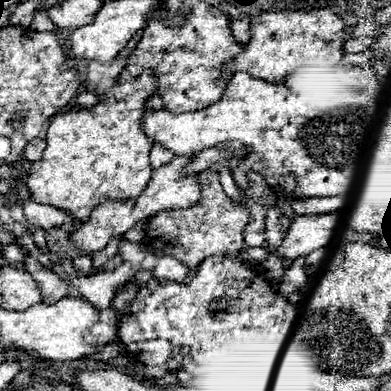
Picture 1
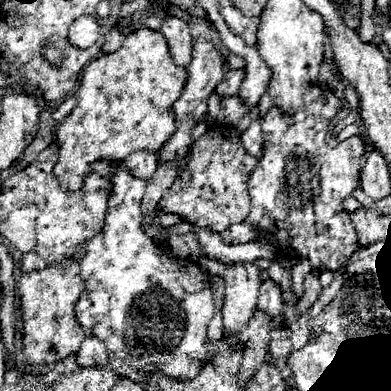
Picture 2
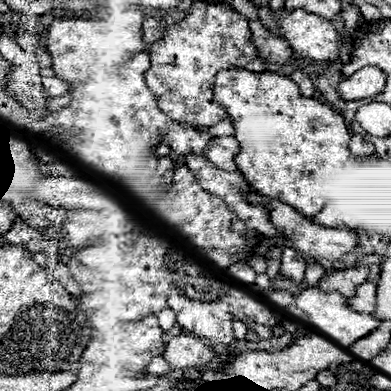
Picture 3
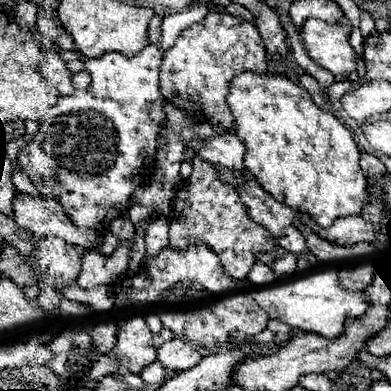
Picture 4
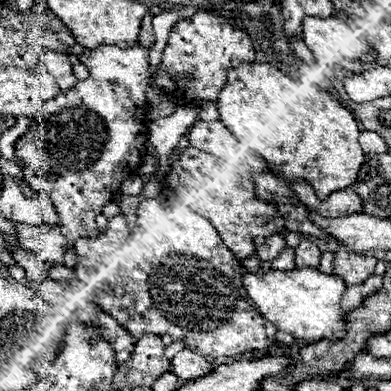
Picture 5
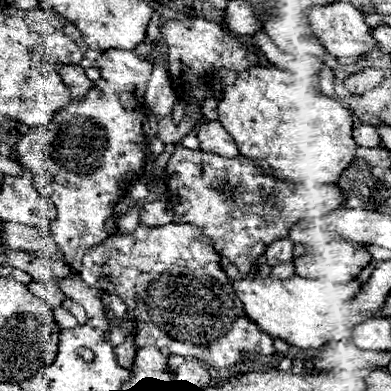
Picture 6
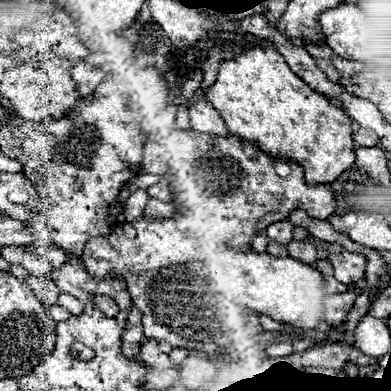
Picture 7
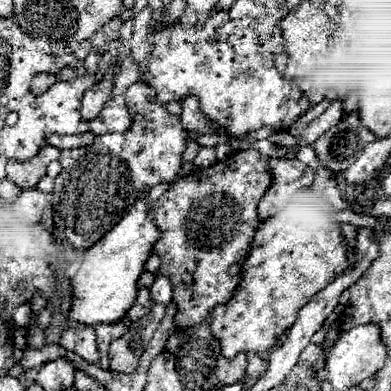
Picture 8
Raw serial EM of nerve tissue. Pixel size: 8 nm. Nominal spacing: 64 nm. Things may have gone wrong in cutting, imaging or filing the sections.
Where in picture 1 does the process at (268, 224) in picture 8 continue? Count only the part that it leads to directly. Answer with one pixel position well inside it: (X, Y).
(98, 155)

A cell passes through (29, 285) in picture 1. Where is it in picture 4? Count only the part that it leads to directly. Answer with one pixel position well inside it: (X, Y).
(359, 278)

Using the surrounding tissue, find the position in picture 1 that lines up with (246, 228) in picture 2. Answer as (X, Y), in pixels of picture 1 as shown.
(250, 244)

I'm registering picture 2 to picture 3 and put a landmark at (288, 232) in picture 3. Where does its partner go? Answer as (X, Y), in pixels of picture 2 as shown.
(204, 92)

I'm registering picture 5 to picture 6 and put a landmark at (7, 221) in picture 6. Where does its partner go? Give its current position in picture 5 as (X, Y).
(1, 216)

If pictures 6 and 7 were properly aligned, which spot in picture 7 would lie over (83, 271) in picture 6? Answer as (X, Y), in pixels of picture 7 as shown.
(84, 268)

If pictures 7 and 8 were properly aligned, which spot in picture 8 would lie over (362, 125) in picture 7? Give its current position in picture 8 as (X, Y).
(266, 362)

